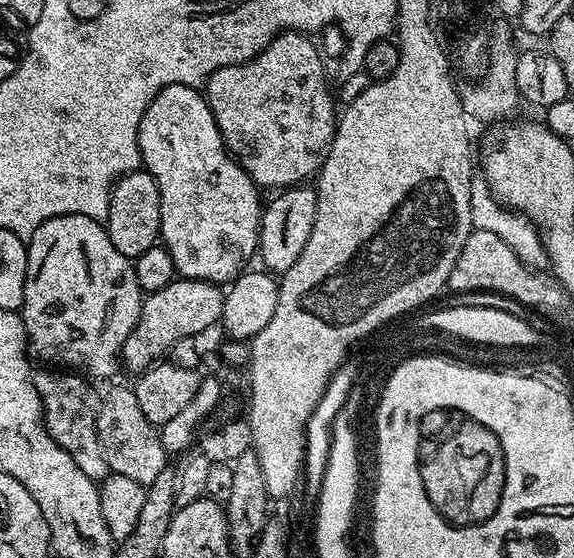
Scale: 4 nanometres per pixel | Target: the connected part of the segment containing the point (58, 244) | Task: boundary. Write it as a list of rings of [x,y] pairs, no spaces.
[[[65,214],[64,216],[49,218],[44,224],[37,226],[35,233],[26,241],[26,246],[27,277],[25,278],[25,294],[23,295],[21,315],[27,327],[27,338],[30,347],[34,349],[34,351],[36,348],[45,359],[52,360],[52,362],[55,363],[52,365],[62,366],[67,370],[82,370],[84,373],[100,372],[103,376],[113,375],[115,367],[117,369],[120,367],[123,343],[131,339],[133,328],[137,326],[145,299],[145,293],[137,282],[134,263],[132,263],[128,256],[121,254],[121,250],[117,250],[117,246],[113,246],[106,227],[104,227],[100,221],[94,220],[93,218],[85,218],[85,214]]]

